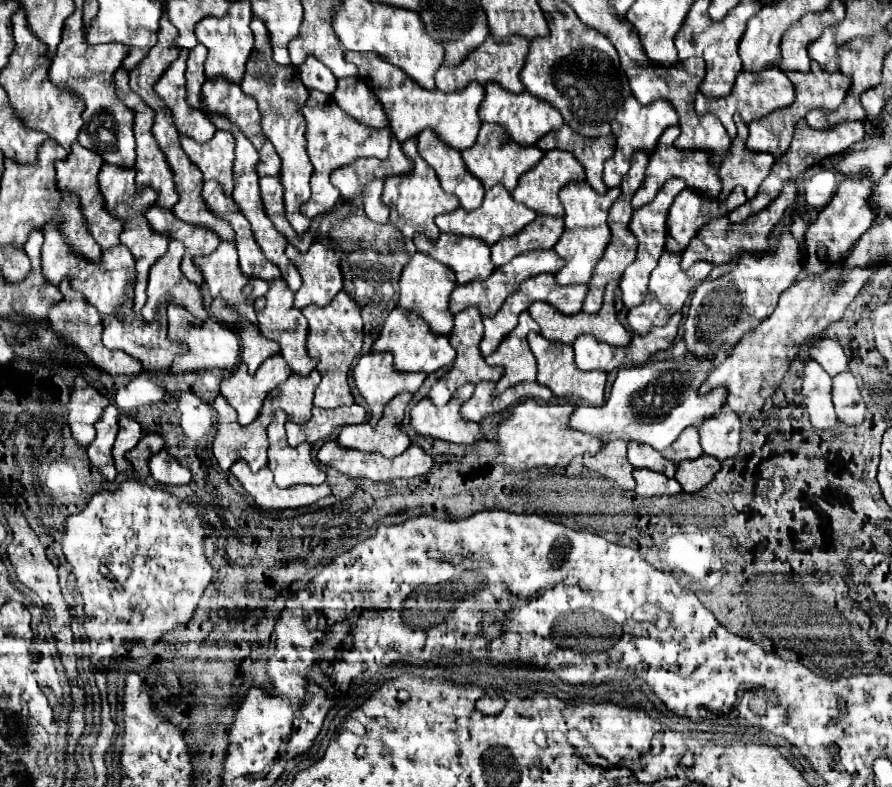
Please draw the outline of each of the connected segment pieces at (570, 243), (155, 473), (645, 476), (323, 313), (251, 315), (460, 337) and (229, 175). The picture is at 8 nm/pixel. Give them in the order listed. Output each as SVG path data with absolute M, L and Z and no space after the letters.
M586 180L570 182L560 190L560 202L564 206L564 234L556 244L556 254L566 262L566 266L556 274L558 284L586 284L592 278L596 262L602 258L606 246L610 244L610 228L606 222L610 206L620 196L620 188L610 188L606 194L598 194Z
M164 448L156 456L152 456L150 472L152 472L152 478L160 484L182 486L192 480L190 470L186 466L182 466L174 456L170 456Z
M634 470L636 480L636 494L640 496L664 496L664 494L680 494L682 486L674 478L666 478L654 470Z
M344 290L334 296L334 300L328 306L316 306L310 304L302 310L302 314L310 322L310 332L308 332L308 354L318 358L316 370L320 372L322 380L316 386L316 396L314 396L314 406L320 408L338 408L344 404L354 402L354 394L348 384L348 374L352 368L354 358L362 350L362 316L360 316L360 306L356 300L346 294Z
M222 242L216 252L196 260L196 266L202 270L212 298L224 298L230 306L234 306L236 312L256 322L254 304L248 304L248 298L246 294L242 294L242 288L246 284L262 284L262 280L250 278L240 270L238 250L234 242Z
M476 306L464 308L462 312L456 314L454 320L456 320L456 326L454 326L454 330L452 330L452 334L450 334L450 344L452 344L452 348L458 352L458 358L456 358L452 370L450 370L448 374L444 374L444 376L432 386L432 390L430 390L430 396L428 396L428 398L430 398L436 406L444 406L444 404L452 398L454 390L460 388L460 386L464 386L466 382L472 382L472 384L484 382L484 380L498 382L498 380L502 378L502 374L504 374L504 368L502 368L502 366L488 366L486 360L484 360L484 356L480 354L480 340L482 340L482 332L484 332L480 310L476 310Z
M218 130L208 142L196 142L188 136L182 136L182 148L202 170L204 180L218 180L230 194L234 190L234 146L234 136L224 130Z

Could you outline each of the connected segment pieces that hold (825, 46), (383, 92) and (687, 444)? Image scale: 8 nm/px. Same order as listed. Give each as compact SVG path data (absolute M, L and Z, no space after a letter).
M824 32L820 38L816 38L810 46L808 46L808 56L816 62L820 62L824 68L828 68L830 72L838 68L838 44L834 40L834 36L830 36L828 32Z
M346 52L346 60L358 66L358 76L366 80L366 84L372 88L372 92L378 96L378 100L384 104L384 110L390 118L390 128L394 136L404 142L416 134L420 134L424 128L432 128L440 140L456 150L470 148L476 142L478 130L482 126L482 120L478 116L478 108L484 100L484 86L482 84L468 84L468 88L460 92L440 92L436 90L426 90L418 86L408 74L404 74L398 66L382 60L378 54L372 52Z
M688 428L684 430L678 440L666 448L664 452L664 458L672 460L672 462L684 462L684 460L696 460L698 456L702 456L702 446L700 446L700 438L698 438L698 428Z

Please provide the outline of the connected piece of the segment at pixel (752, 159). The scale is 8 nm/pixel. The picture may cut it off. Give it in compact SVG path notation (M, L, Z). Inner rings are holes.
M734 114L734 124L738 126L738 136L732 140L720 166L722 192L718 200L724 200L734 186L744 186L748 200L752 200L758 192L758 186L772 170L776 158L768 152L750 152L746 148L748 124L738 114Z

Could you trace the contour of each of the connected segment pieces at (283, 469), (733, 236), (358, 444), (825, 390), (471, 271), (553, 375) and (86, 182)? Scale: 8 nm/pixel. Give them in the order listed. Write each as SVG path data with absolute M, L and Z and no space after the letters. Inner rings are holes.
M276 410L274 414L274 420L270 422L268 426L268 438L270 438L270 448L268 448L268 466L270 470L274 472L274 480L280 488L290 488L290 486L296 486L296 484L322 484L326 482L326 472L314 462L312 458L312 444L308 442L302 442L298 446L290 446L286 442L286 430L284 430L284 424L286 424L288 416L284 410Z
M790 180L788 184L784 184L784 188L780 190L778 198L768 206L764 208L760 214L748 218L746 222L742 224L732 224L726 216L720 216L716 220L710 220L708 224L704 224L704 228L696 234L696 238L692 240L692 244L688 244L688 248L684 250L682 254L682 268L688 270L694 262L698 260L706 260L710 264L726 264L726 262L732 262L734 258L740 256L740 252L766 252L768 250L768 236L772 232L772 228L784 218L786 210L792 208L792 204L796 202L796 182Z
M400 392L400 396L390 400L388 408L384 410L384 416L376 426L370 426L370 424L344 426L338 436L338 442L346 448L380 452L388 458L400 456L412 444L408 432L402 426L404 410L410 400L412 400L410 392Z
M808 360L804 366L802 396L810 414L810 422L818 430L832 428L838 422L832 406L830 390L832 390L832 378L824 372L820 364L816 364L814 360Z
M440 234L440 238L434 242L426 236L414 236L414 244L420 252L426 252L438 262L450 266L458 276L458 284L466 284L474 278L488 278L494 272L490 246L484 244L484 240Z
M536 332L528 336L528 344L538 362L538 384L548 386L556 396L566 396L570 400L582 400L592 406L600 406L604 402L604 388L606 388L608 374L600 370L592 370L592 372L578 370L574 364L574 352L570 344L546 340L542 334L536 334Z
M76 142L76 144L72 144L68 158L56 162L56 174L58 174L58 186L62 192L74 192L80 196L82 212L88 218L90 232L96 238L96 242L100 244L100 248L104 250L104 248L110 248L110 246L120 242L118 238L120 238L120 232L124 230L124 220L118 220L118 216L112 216L104 206L104 198L102 198L100 186L98 186L98 172L100 172L102 162L104 160L98 152L92 152Z

